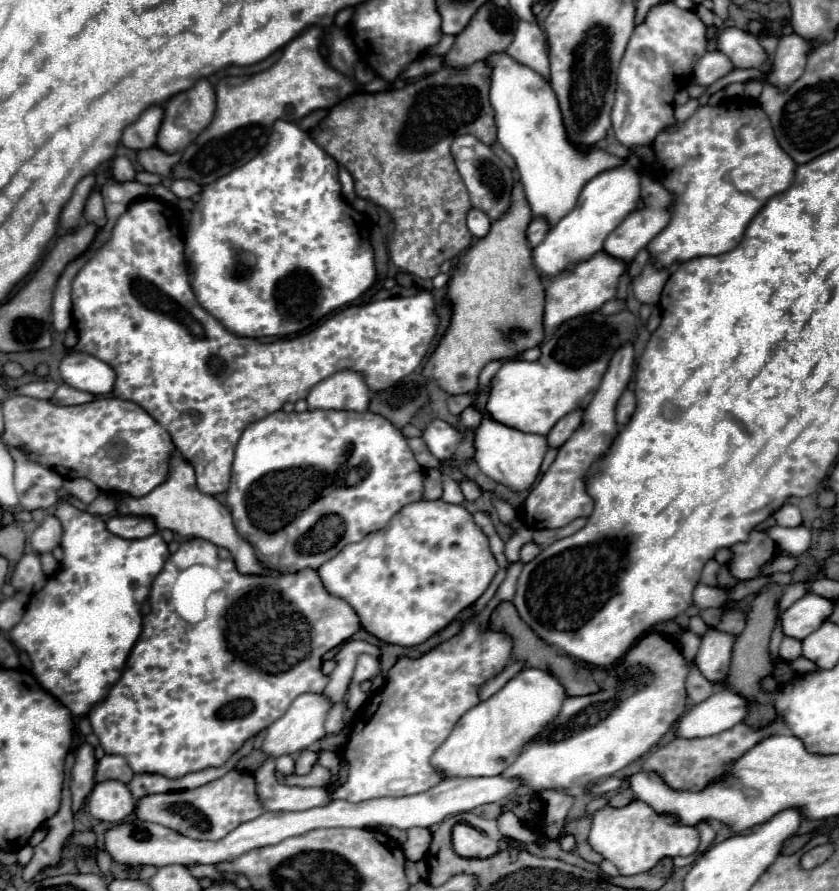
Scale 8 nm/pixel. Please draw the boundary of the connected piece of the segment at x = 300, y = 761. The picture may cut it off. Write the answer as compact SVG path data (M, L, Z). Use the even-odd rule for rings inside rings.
M303 750L295 760L295 774L309 774L315 762L317 762L317 752Z

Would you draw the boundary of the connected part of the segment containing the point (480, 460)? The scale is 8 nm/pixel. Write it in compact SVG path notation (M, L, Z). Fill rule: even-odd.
M481 418L477 434L473 434L473 446L477 446L475 462L479 464L481 472L499 484L505 484L511 490L529 490L533 486L539 474L541 460L547 452L545 436L521 434L521 430L501 426L501 422L493 422L493 418Z

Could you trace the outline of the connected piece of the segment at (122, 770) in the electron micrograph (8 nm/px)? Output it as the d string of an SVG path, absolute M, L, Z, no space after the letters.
M105 754L99 762L97 762L97 772L95 772L95 780L103 782L103 780L119 780L119 782L129 782L133 778L133 770L129 768L129 764L125 762L125 758L121 756L109 756Z

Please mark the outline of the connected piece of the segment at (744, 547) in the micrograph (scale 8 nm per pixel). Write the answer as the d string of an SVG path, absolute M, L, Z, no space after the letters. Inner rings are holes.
M753 530L747 542L733 544L729 550L733 554L729 562L731 576L737 580L751 580L759 574L761 566L773 556L775 542L765 532Z

